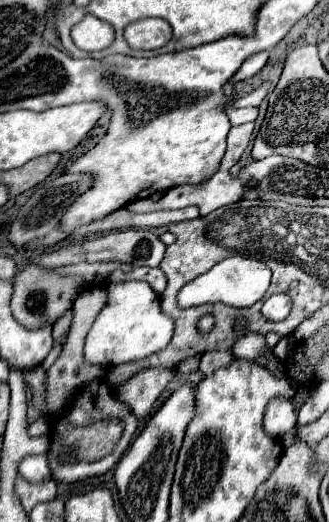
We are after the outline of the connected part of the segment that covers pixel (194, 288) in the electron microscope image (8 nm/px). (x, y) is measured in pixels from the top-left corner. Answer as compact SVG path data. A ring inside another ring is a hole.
M231 256L231 258L215 264L203 276L185 284L185 288L181 288L181 292L177 296L177 302L183 308L199 306L199 304L207 304L207 302L221 302L221 304L235 306L235 308L249 308L257 300L261 300L261 296L269 288L269 280L271 280L271 270L263 262L253 260L253 258L243 258L243 256Z

